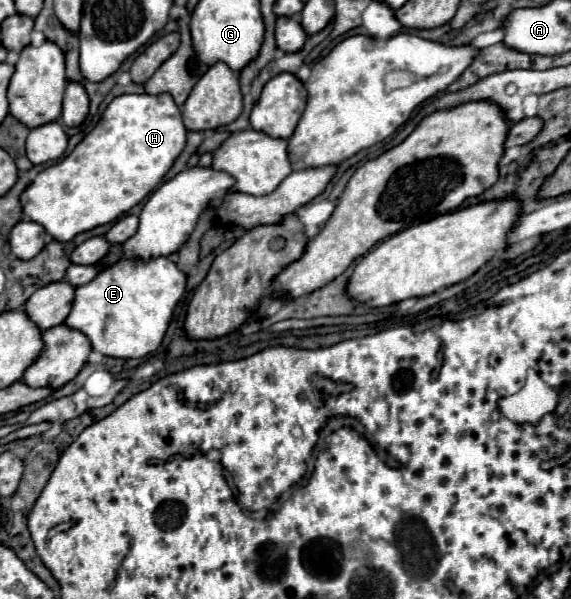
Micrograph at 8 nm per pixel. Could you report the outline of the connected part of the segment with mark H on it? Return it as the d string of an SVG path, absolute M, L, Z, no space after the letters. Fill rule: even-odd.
M123 94L103 112L99 124L61 162L41 170L23 190L23 214L39 222L57 242L117 220L149 196L185 148L187 130L171 94Z

